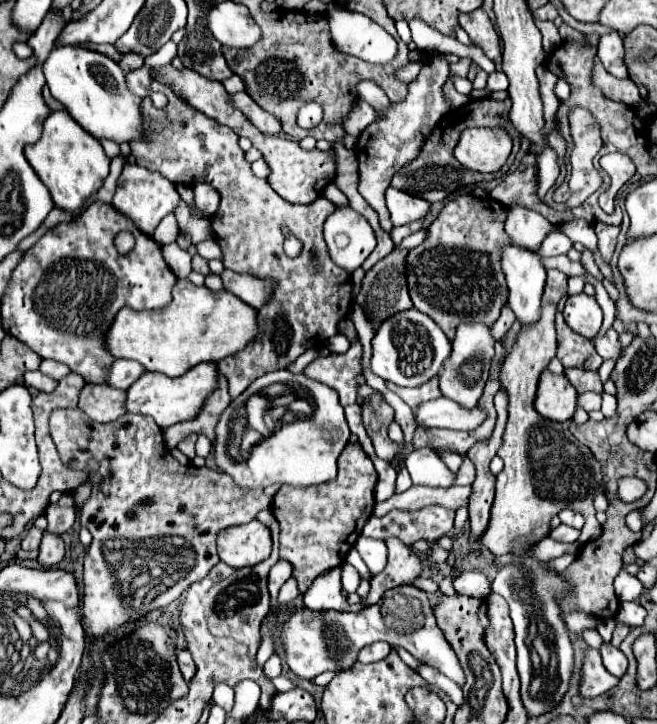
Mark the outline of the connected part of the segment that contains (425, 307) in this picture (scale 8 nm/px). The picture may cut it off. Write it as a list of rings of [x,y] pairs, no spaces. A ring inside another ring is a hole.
[[[460,195],[444,205],[438,219],[428,227],[426,239],[406,255],[406,281],[414,307],[430,315],[450,341],[454,339],[458,323],[476,321],[492,325],[498,319],[502,305],[507,303],[508,288],[500,267],[502,249],[510,243],[510,238],[504,231],[504,221],[506,207],[502,207],[502,203],[492,199],[478,199],[474,195]]]

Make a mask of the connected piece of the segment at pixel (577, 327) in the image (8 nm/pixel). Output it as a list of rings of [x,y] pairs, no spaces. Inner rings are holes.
[[[586,293],[572,295],[566,299],[564,319],[574,333],[586,339],[594,339],[602,325],[602,309],[596,303],[596,299],[588,297]]]

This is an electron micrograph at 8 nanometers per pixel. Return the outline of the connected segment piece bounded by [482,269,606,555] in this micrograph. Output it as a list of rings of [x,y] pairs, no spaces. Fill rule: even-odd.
[[[554,269],[547,271],[546,287],[542,295],[542,317],[536,325],[522,327],[512,353],[506,357],[502,369],[500,369],[500,387],[508,395],[508,421],[506,421],[506,433],[504,433],[504,443],[498,451],[498,457],[504,461],[504,469],[496,475],[496,501],[492,507],[492,519],[482,535],[482,545],[492,553],[492,555],[508,555],[512,549],[512,541],[538,541],[548,533],[550,519],[558,515],[558,511],[566,509],[570,503],[582,503],[584,517],[588,517],[588,527],[598,529],[600,533],[600,523],[596,521],[596,509],[594,509],[594,497],[598,493],[604,493],[604,479],[602,479],[602,465],[596,461],[596,457],[590,453],[590,449],[582,443],[576,441],[576,437],[562,425],[550,419],[544,419],[538,415],[534,409],[534,397],[536,397],[536,387],[538,387],[538,377],[540,373],[548,367],[548,363],[556,357],[556,329],[554,329],[554,313],[558,307],[558,301],[566,295],[566,275]]]

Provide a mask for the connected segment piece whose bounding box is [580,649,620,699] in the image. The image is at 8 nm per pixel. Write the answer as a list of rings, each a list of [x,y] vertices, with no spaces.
[[[590,649],[586,653],[584,659],[584,667],[582,667],[582,683],[580,683],[580,693],[582,697],[598,697],[602,693],[606,693],[608,689],[612,689],[614,685],[618,685],[618,677],[610,675],[602,663],[600,651],[598,649]]]

